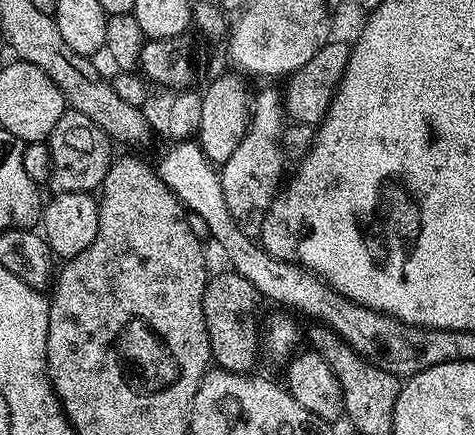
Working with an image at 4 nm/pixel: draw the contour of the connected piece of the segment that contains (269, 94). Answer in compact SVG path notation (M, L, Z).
M264 89L260 94L255 94L246 135L242 143L238 143L234 155L230 155L230 159L226 159L219 170L222 195L226 199L230 219L238 223L242 235L253 239L259 238L266 211L281 188L282 178L285 176L286 158L280 147L280 134L283 133L285 124L286 114L281 94L272 89Z

